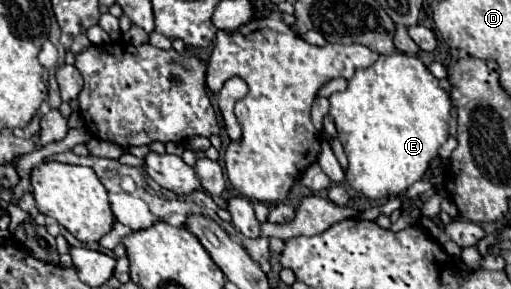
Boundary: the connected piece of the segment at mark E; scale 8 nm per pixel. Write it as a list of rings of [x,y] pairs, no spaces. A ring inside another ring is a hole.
[[[393,52],[389,56],[379,56],[379,60],[347,82],[345,92],[329,96],[329,114],[335,120],[337,138],[341,140],[349,166],[345,172],[347,184],[361,196],[371,200],[385,200],[399,196],[413,182],[421,180],[429,162],[437,156],[437,150],[449,136],[449,116],[451,100],[445,90],[439,88],[439,80],[429,74],[425,64],[417,56]]]

